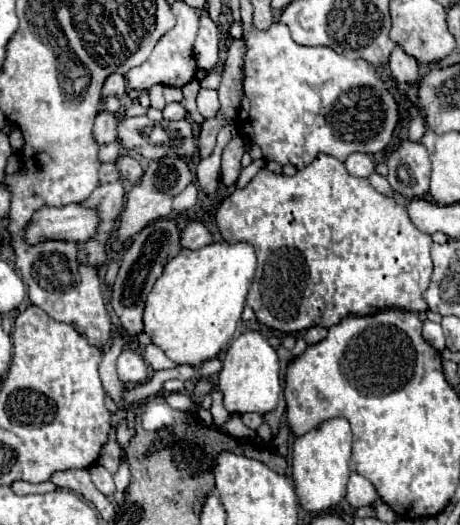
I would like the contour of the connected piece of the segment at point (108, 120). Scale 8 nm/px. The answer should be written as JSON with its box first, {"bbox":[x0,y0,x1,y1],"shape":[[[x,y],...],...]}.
{"bbox":[93,111,117,145],"shape":[[[101,111],[95,119],[95,127],[93,127],[93,133],[95,133],[95,139],[99,145],[103,143],[111,143],[117,139],[117,115],[111,113],[111,111]]]}

